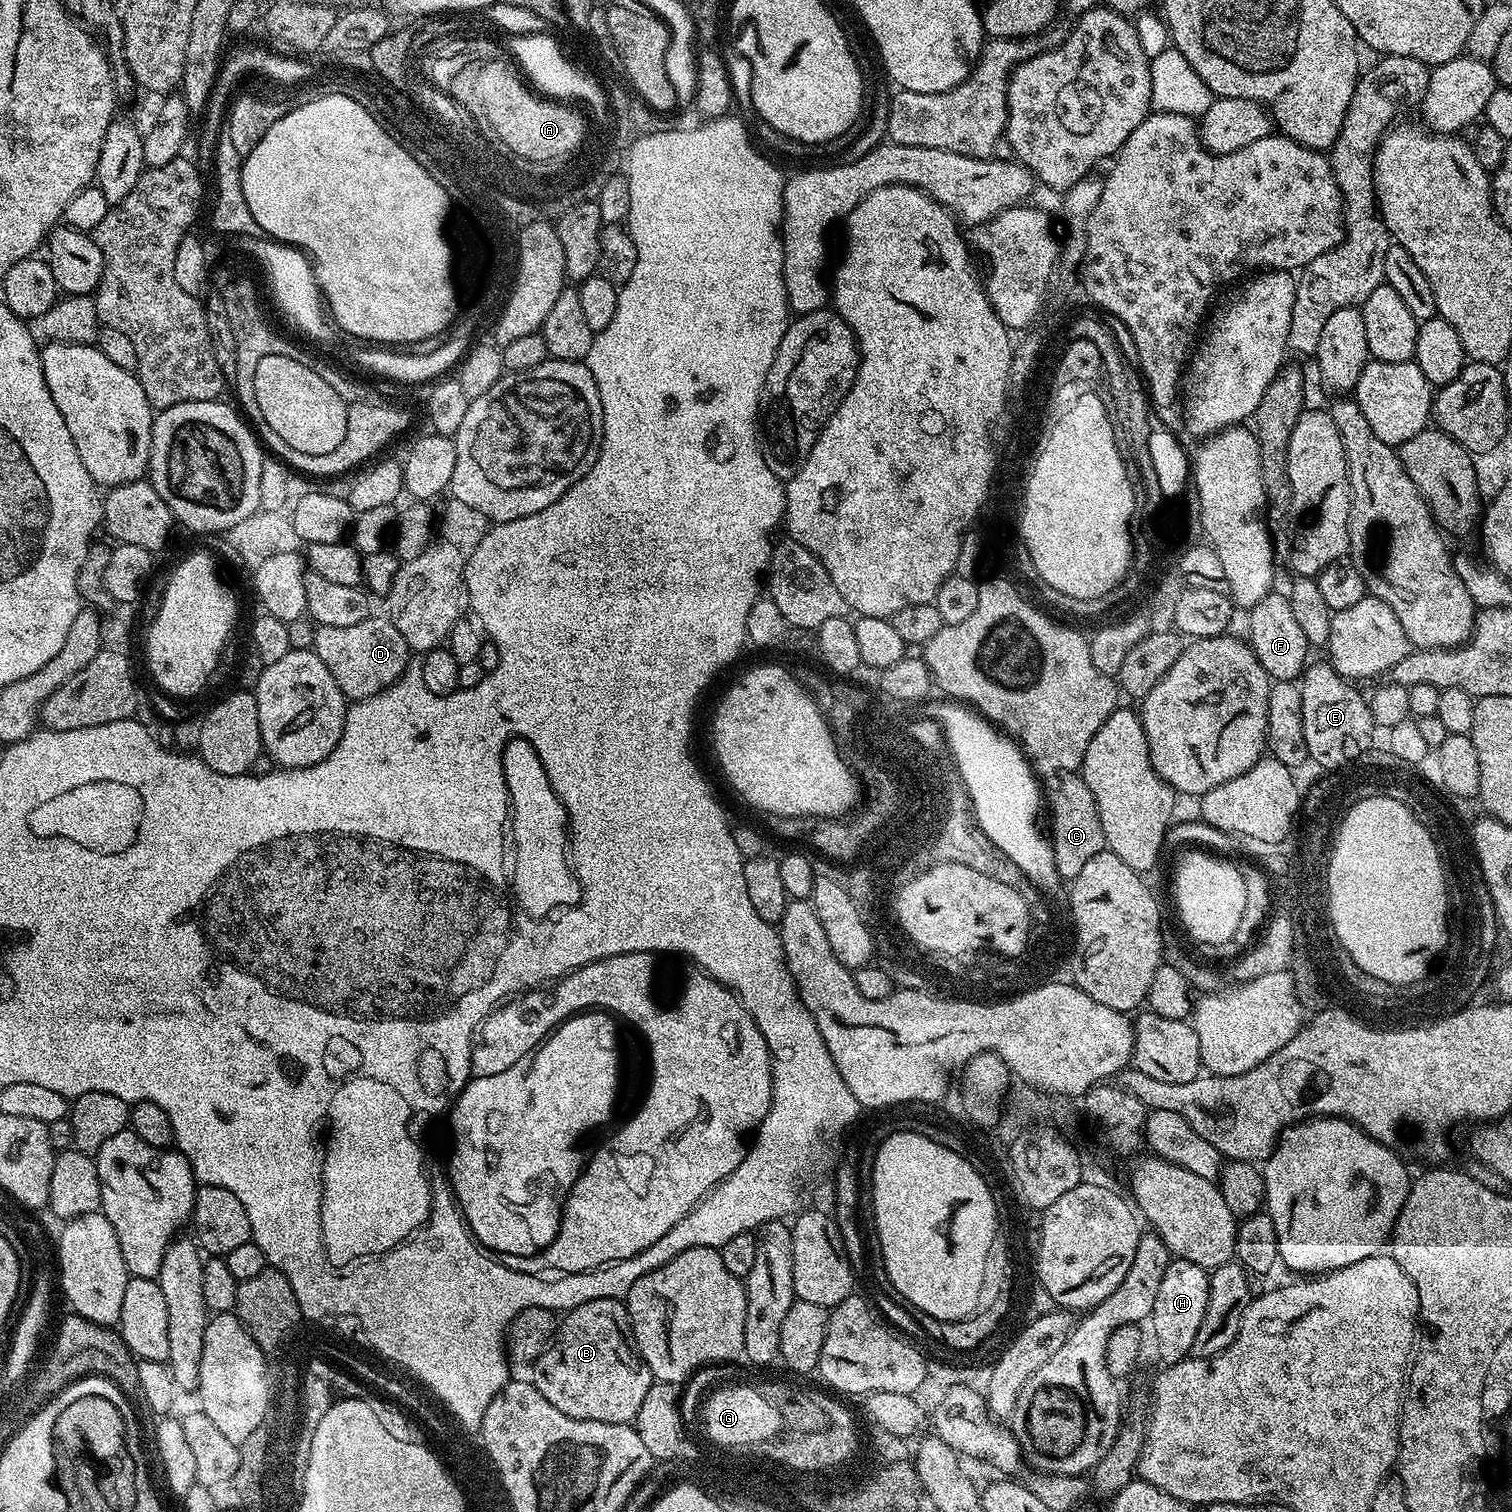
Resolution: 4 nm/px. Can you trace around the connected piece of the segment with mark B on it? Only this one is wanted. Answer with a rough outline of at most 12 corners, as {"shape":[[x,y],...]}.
{"shape":[[624,1300],[563,1313],[530,1382],[570,1418],[632,1424],[654,1377]]}

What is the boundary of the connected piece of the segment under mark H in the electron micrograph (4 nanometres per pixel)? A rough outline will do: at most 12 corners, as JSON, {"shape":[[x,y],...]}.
{"shape":[[1173,1258],[1150,1317],[1161,1365],[1192,1356],[1209,1269]]}

